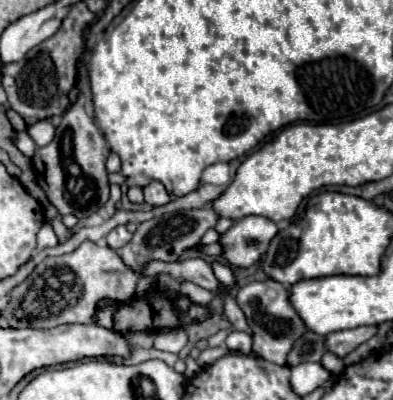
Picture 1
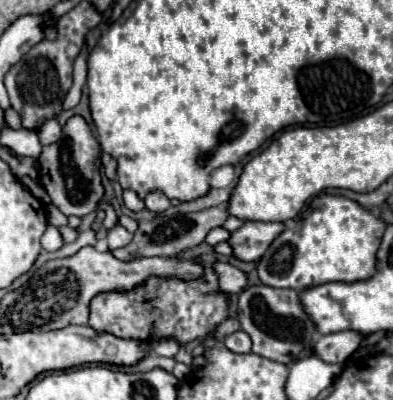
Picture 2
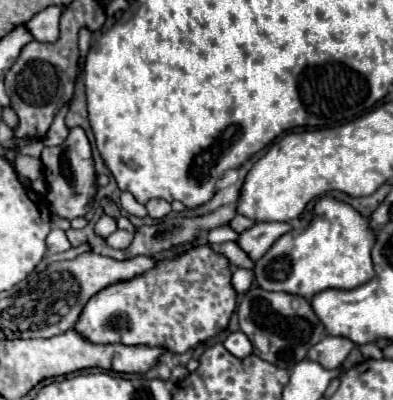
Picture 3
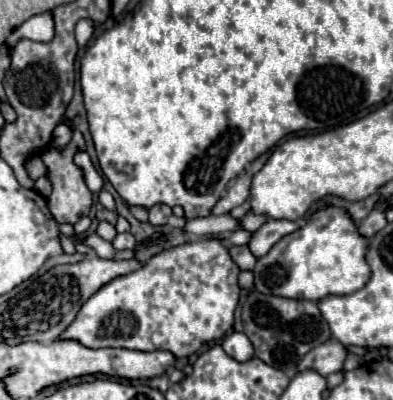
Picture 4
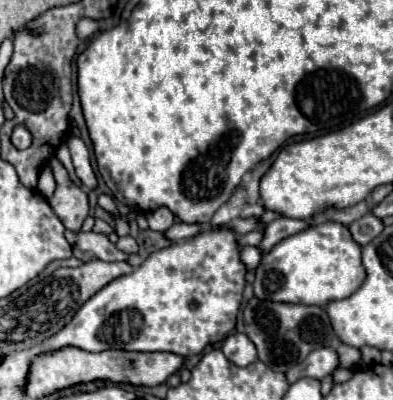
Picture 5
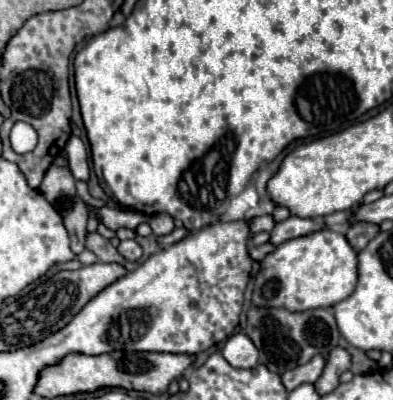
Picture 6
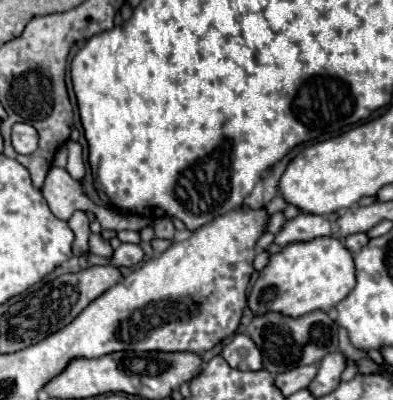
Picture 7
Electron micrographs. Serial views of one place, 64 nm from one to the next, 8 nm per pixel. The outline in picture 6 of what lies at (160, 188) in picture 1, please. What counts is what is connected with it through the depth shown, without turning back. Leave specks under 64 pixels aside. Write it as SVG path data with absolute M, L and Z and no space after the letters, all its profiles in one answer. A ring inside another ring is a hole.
M164 212L152 216L152 218L148 220L148 224L150 224L150 228L152 228L152 232L154 232L156 236L170 234L170 232L174 230L174 218L168 216L168 214L164 214Z

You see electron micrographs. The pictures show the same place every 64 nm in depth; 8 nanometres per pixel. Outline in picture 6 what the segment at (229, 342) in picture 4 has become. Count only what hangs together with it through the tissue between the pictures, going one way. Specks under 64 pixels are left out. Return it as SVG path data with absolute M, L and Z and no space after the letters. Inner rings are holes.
M238 332L238 334L232 334L224 348L222 348L222 354L224 358L234 366L234 368L254 368L258 364L258 352L256 352L256 346L252 344L252 340Z

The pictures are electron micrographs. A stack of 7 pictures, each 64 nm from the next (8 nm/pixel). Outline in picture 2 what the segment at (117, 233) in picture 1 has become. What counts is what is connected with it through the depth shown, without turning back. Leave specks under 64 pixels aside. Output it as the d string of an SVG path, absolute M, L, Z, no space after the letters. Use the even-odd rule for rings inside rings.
M114 226L114 228L108 232L108 248L110 248L110 250L122 248L122 246L126 246L130 240L132 240L132 234L130 234L126 228L122 228L122 226Z

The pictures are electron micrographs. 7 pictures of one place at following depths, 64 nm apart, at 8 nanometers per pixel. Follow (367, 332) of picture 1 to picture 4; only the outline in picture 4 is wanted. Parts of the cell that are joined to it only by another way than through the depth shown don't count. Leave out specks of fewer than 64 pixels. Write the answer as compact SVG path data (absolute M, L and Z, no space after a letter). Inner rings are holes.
M326 340L324 344L312 348L312 352L308 352L308 356L304 356L304 360L298 364L298 370L318 370L322 376L328 376L332 372L340 372L344 358L346 358L348 350L344 344L340 344L338 340Z

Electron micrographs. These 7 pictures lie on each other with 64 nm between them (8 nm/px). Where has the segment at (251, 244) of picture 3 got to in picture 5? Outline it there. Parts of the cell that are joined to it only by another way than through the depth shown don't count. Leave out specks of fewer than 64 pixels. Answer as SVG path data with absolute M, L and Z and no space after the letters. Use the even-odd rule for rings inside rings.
M276 218L274 222L270 222L264 230L262 230L262 240L258 244L260 252L268 252L272 246L276 246L280 240L302 232L304 228L308 228L308 224L304 220L292 220L292 218Z

